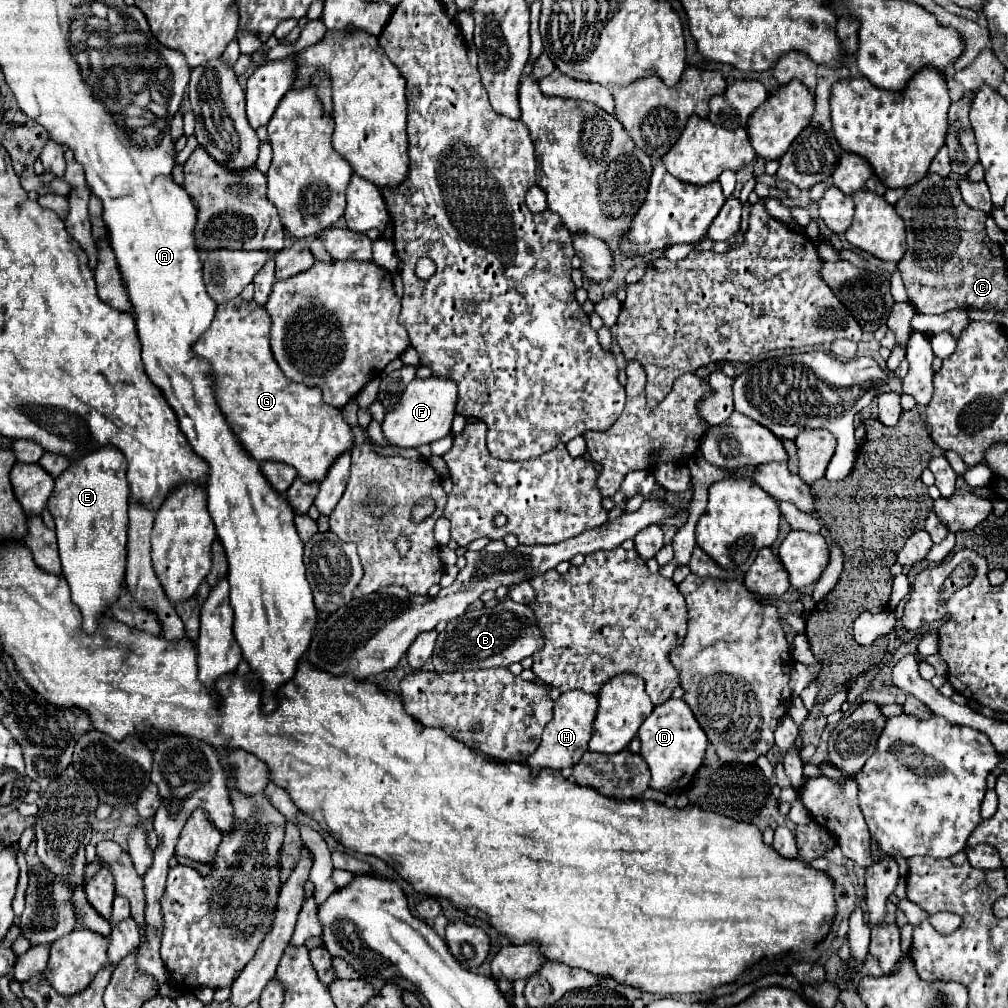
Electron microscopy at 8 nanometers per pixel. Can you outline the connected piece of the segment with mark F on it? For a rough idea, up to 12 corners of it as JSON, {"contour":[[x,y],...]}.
{"contour":[[416,376],[382,422],[392,446],[440,440],[456,416],[450,378]]}

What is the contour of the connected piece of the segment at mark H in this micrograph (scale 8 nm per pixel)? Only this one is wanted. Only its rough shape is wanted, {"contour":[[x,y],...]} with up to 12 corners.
{"contour":[[568,690],[526,764],[562,770],[588,750],[596,696]]}

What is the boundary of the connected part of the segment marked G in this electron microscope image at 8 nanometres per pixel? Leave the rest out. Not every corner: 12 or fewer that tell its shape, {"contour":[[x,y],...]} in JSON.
{"contour":[[238,296],[194,352],[258,462],[322,482],[354,446],[318,388],[272,358],[270,318]]}

